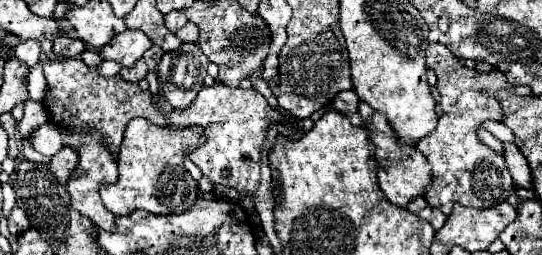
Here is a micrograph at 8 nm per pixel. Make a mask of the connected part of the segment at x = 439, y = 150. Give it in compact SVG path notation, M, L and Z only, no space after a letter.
M429 43L427 67L431 67L437 75L443 117L439 119L435 131L417 143L417 151L421 151L431 165L431 185L423 191L425 201L445 215L451 213L455 203L485 209L507 201L515 191L515 183L505 167L505 161L497 151L483 145L477 137L477 129L483 121L501 121L501 105L485 88L511 91L505 75L495 68L487 73L469 69L441 43Z

